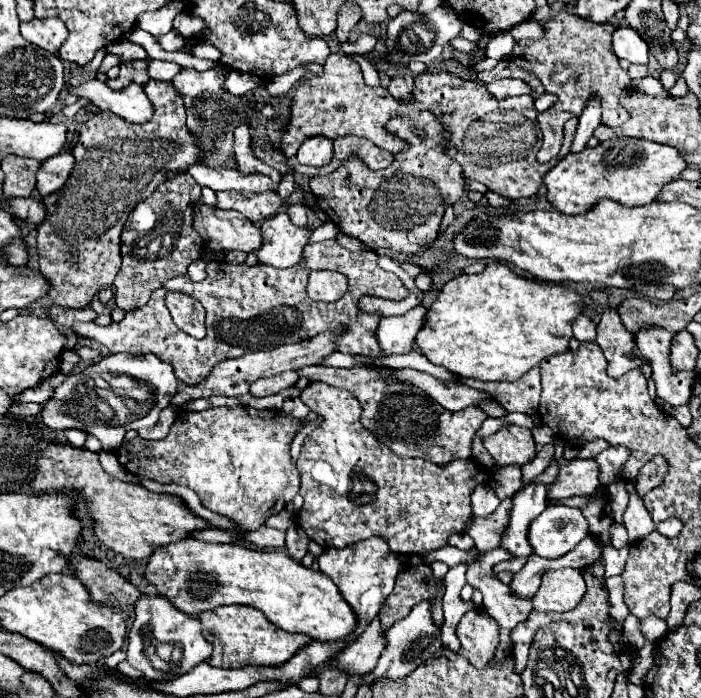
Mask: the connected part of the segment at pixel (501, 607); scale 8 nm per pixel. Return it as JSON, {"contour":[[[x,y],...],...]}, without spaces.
{"contour":[[[501,547],[495,548],[495,550],[489,550],[489,552],[483,554],[483,558],[481,558],[479,562],[469,564],[467,574],[465,574],[467,584],[471,584],[473,588],[481,590],[483,594],[483,609],[491,618],[497,620],[497,624],[499,624],[499,628],[501,628],[501,642],[499,642],[497,654],[495,654],[495,658],[491,660],[491,664],[495,664],[495,662],[499,662],[499,660],[505,660],[507,654],[511,654],[509,632],[511,632],[519,622],[523,622],[523,620],[529,616],[529,612],[533,610],[531,600],[527,600],[527,598],[521,598],[521,600],[519,600],[519,598],[515,597],[515,594],[511,593],[509,585],[503,584],[493,575],[492,568],[495,564],[499,564],[499,562],[503,562],[503,560],[511,560],[511,558],[511,554]]]}

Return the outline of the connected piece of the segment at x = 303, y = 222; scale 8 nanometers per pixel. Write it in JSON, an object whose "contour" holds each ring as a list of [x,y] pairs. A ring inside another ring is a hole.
{"contour":[[[303,200],[293,202],[293,204],[289,206],[287,214],[289,214],[289,218],[291,218],[291,222],[293,222],[295,226],[307,226],[307,206],[305,206]]]}

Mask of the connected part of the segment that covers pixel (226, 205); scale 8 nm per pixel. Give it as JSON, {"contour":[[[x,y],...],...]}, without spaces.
{"contour":[[[217,192],[217,208],[223,210],[237,210],[251,222],[261,222],[277,214],[277,208],[283,206],[285,200],[277,196],[277,192],[263,192],[263,194],[253,194],[253,192]]]}

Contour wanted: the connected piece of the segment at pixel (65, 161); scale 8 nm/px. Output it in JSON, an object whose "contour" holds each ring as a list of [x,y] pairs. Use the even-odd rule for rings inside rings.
{"contour":[[[69,150],[61,152],[59,156],[47,158],[37,172],[37,190],[41,192],[41,196],[49,196],[51,192],[57,192],[67,182],[73,164],[75,160]]]}

